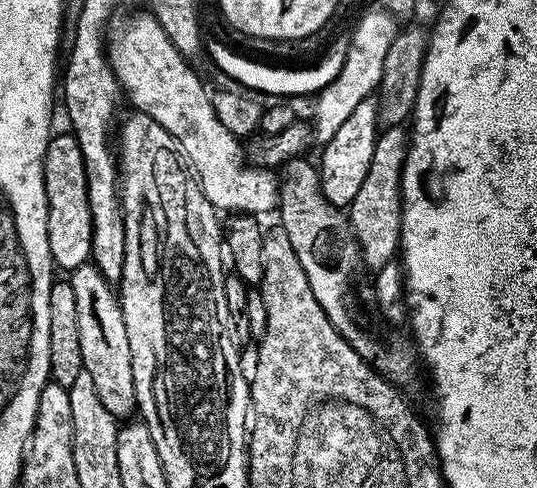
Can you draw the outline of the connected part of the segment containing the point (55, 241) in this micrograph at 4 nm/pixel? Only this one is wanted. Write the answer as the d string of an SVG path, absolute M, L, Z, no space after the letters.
M71 133L54 134L45 150L43 161L43 181L47 193L47 245L51 245L51 257L58 268L65 273L72 273L77 267L90 262L91 259L91 209L87 201L87 177L83 169L83 153L79 153L79 141Z

